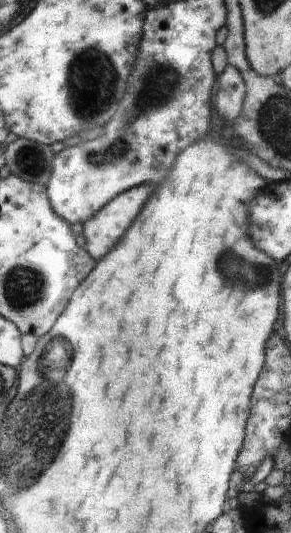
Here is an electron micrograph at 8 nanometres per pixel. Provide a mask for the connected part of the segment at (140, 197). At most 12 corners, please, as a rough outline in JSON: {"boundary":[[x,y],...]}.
{"boundary":[[134,186],[82,224],[101,260],[121,240],[153,188]]}

